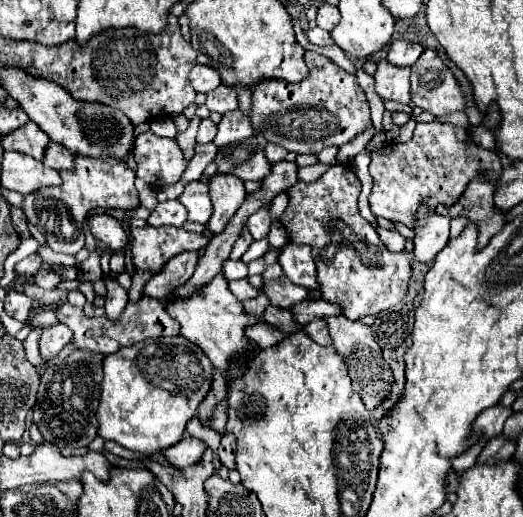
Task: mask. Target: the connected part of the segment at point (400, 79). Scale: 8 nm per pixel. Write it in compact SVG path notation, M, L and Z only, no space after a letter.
M388 60L378 62L376 70L376 92L382 100L396 100L402 104L410 104L410 68L400 68L390 64Z

